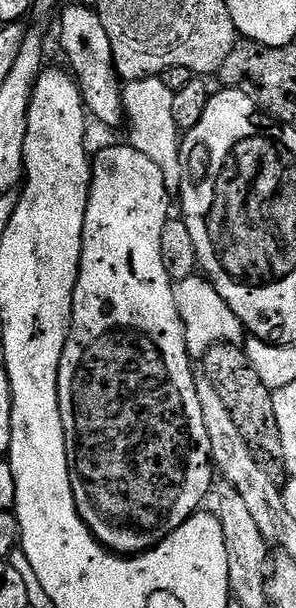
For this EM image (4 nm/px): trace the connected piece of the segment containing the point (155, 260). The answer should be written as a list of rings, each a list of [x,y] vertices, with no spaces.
[[[132,146],[125,148],[103,148],[99,153],[94,153],[93,163],[91,165],[91,193],[89,194],[89,202],[85,210],[85,226],[83,227],[83,249],[81,250],[81,258],[79,259],[79,277],[77,278],[77,286],[73,294],[73,306],[71,307],[71,328],[67,332],[67,341],[65,342],[65,350],[61,354],[61,362],[59,363],[59,409],[61,410],[61,422],[65,430],[65,446],[67,447],[67,469],[69,470],[69,478],[73,486],[73,498],[77,510],[81,514],[81,518],[87,524],[87,529],[93,533],[96,540],[103,545],[104,548],[116,554],[138,554],[146,552],[149,548],[154,548],[156,544],[173,534],[173,530],[177,530],[177,526],[181,526],[191,515],[200,511],[204,507],[203,499],[207,496],[207,491],[211,488],[211,472],[213,476],[213,465],[211,462],[211,447],[209,446],[209,434],[205,434],[205,418],[201,418],[201,402],[197,402],[197,386],[195,385],[196,369],[191,369],[193,357],[187,352],[187,343],[185,342],[185,326],[181,322],[181,314],[177,310],[177,298],[175,297],[175,284],[171,280],[169,274],[166,273],[165,265],[161,260],[161,234],[165,228],[169,213],[167,210],[169,204],[167,202],[169,189],[165,184],[161,170],[146,157],[145,152],[139,152]]]

